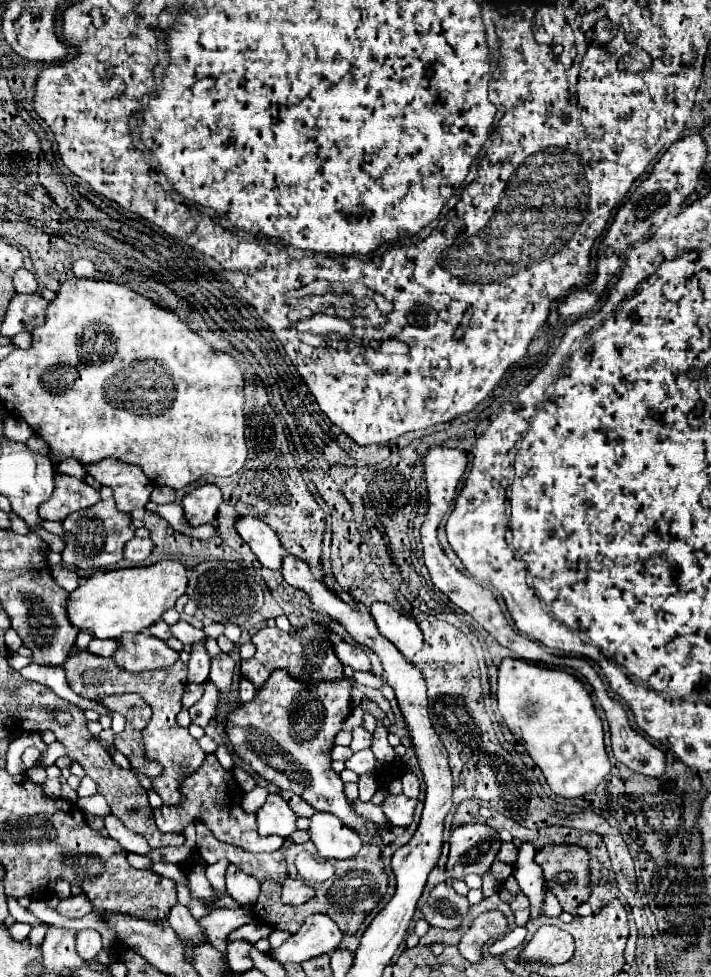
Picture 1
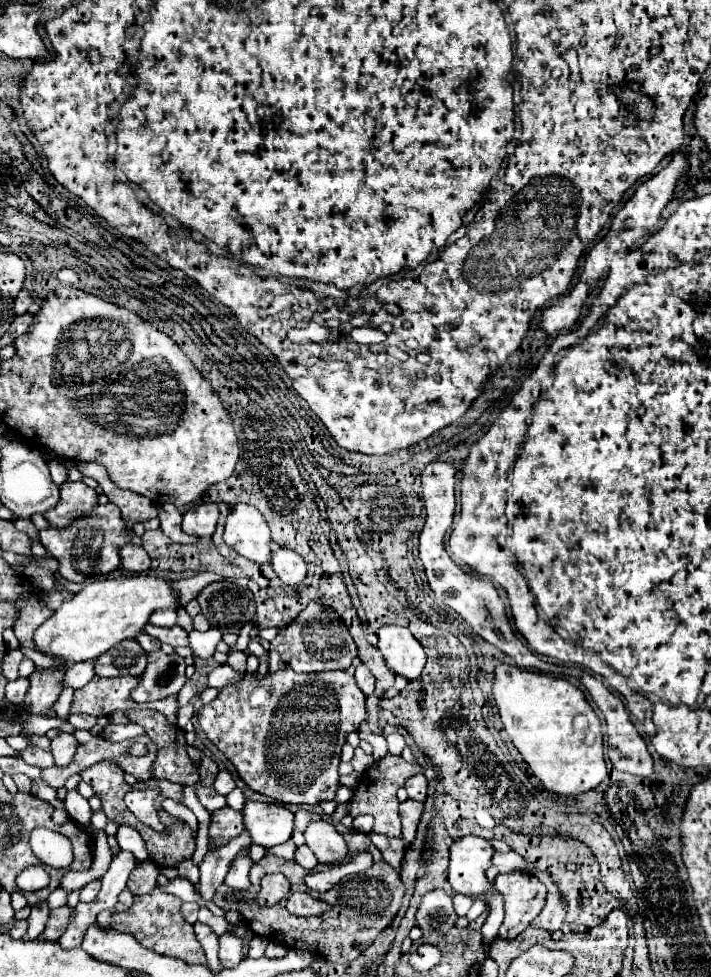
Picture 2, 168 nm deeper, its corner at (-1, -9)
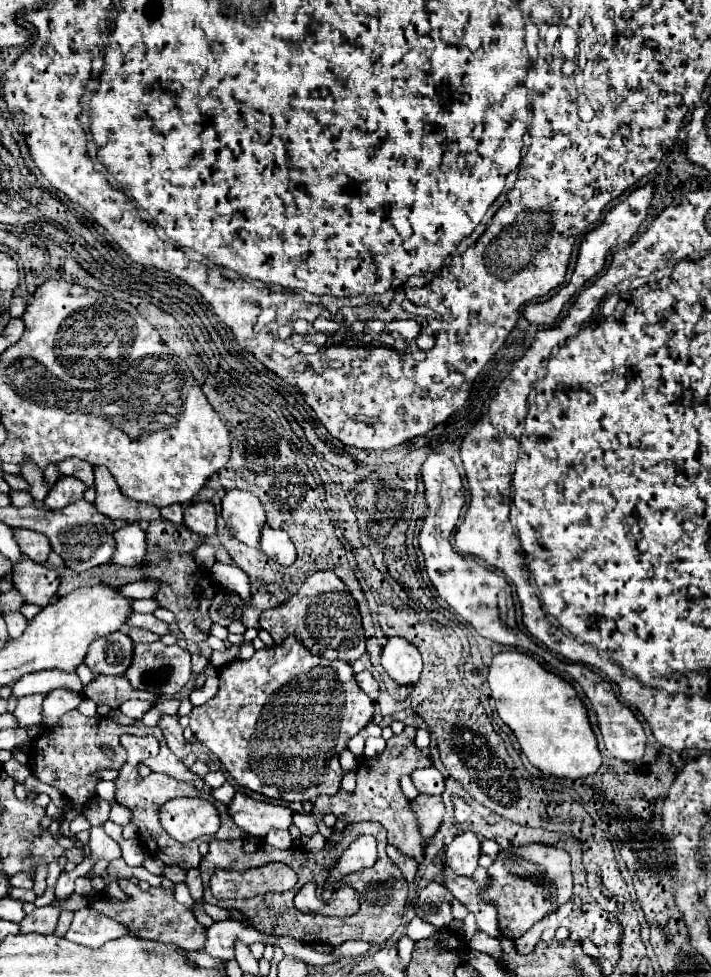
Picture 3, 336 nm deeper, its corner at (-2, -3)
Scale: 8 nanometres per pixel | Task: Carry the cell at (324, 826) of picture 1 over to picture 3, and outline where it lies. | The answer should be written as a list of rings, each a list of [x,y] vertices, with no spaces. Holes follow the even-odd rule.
[[[293,814],[293,824],[299,828],[299,832],[303,836],[313,836],[317,832],[315,818],[309,814]]]

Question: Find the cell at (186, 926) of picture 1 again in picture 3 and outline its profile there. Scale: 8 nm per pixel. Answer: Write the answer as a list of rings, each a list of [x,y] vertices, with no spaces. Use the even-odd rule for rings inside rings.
[[[175,882],[175,888],[173,888],[173,890],[175,890],[175,898],[177,898],[181,904],[193,908],[193,898],[191,898],[189,888],[187,888],[185,882]]]

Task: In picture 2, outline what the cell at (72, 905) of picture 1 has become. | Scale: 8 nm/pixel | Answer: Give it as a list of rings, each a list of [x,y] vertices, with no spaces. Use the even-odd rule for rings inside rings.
[[[62,906],[62,908],[52,910],[50,918],[48,918],[48,924],[46,924],[46,932],[42,934],[42,938],[56,942],[64,934],[64,930],[66,930],[66,926],[70,922],[70,916],[72,916],[70,906]]]

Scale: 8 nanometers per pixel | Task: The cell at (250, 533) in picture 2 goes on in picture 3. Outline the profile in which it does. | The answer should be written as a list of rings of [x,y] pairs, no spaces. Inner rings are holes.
[[[231,490],[221,498],[223,520],[231,534],[247,546],[259,546],[261,528],[265,526],[265,510],[251,492]]]

